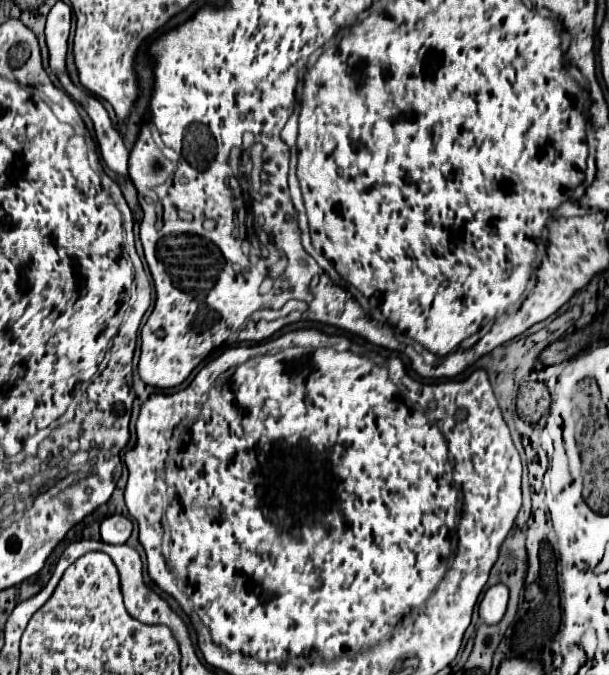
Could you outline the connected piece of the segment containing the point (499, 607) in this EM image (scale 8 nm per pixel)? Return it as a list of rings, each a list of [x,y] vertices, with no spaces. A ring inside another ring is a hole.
[[[496,584],[492,586],[482,602],[480,602],[480,618],[486,622],[486,624],[498,624],[506,612],[506,602],[508,602],[508,588],[504,584]]]

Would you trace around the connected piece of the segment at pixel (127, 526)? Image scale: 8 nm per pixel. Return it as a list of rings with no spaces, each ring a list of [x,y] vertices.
[[[114,514],[104,518],[104,522],[100,524],[100,536],[108,544],[124,544],[130,534],[132,534],[132,522],[126,516]]]

